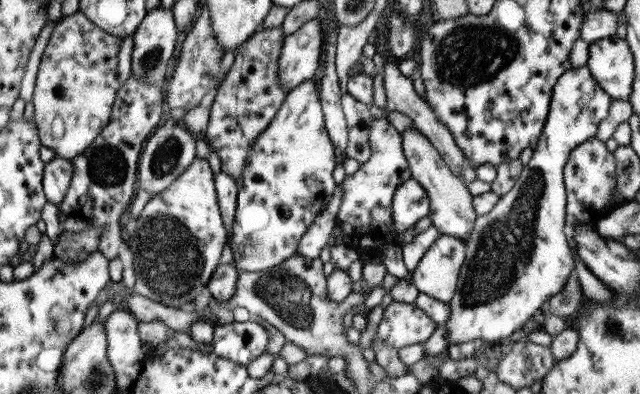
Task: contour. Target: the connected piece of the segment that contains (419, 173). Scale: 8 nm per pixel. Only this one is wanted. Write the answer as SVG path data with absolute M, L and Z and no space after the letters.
M405 129L399 134L401 155L408 165L408 171L425 191L429 200L428 217L439 234L453 236L466 241L473 229L476 218L472 206L472 197L466 183L455 177L430 141L415 129Z

